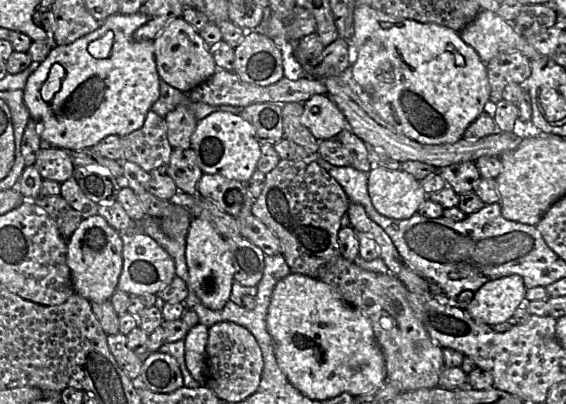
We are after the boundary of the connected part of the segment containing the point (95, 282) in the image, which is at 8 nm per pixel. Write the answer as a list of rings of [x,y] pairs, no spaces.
[[[96,214],[83,218],[67,241],[67,263],[71,270],[76,294],[90,302],[102,303],[110,300],[117,290],[122,271],[123,240],[119,232]]]

